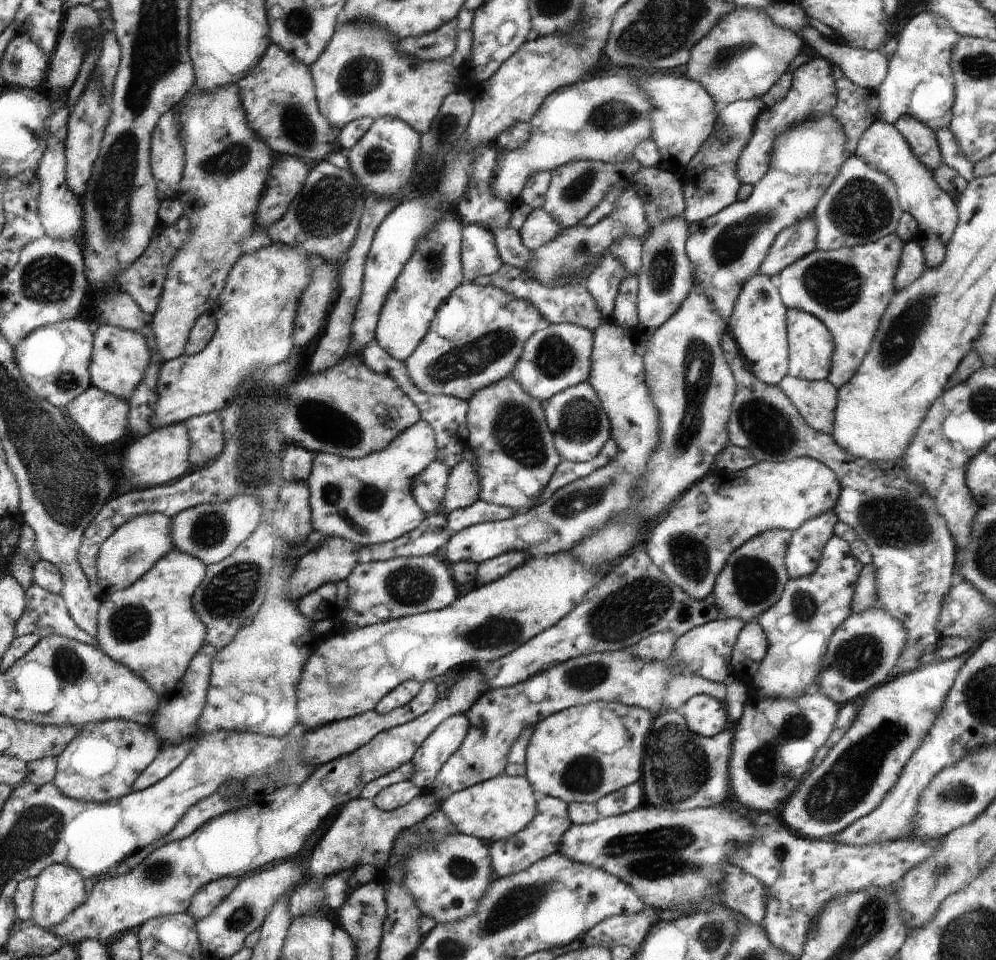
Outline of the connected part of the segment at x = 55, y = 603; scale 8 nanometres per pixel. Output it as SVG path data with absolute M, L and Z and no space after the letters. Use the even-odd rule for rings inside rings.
M34 584L27 590L27 613L19 622L17 636L39 634L44 637L60 635L100 647L100 639L88 634L74 620L69 604L62 594Z

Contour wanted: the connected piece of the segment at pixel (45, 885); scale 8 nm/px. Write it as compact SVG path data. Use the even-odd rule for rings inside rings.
M54 863L37 878L35 892L35 917L36 924L52 931L57 926L63 925L67 918L82 906L90 895L89 881L76 870L76 867L64 863Z

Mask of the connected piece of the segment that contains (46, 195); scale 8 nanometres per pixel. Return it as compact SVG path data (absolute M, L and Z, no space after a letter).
M65 106L52 115L52 138L50 148L43 156L43 161L35 170L42 180L42 192L40 192L39 211L42 218L42 226L46 230L46 236L55 239L70 240L76 238L82 228L86 228L86 210L82 198L75 193L69 185L69 158L67 155L68 120L70 120L70 108Z

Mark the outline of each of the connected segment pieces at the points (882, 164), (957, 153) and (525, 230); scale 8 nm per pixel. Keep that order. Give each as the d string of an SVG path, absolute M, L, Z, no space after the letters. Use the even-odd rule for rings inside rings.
M878 120L863 134L856 155L893 180L901 209L916 219L917 231L912 240L922 245L927 268L933 269L942 265L947 256L947 246L959 226L956 224L959 212L956 212L954 200L950 202L946 191L939 187L939 183L932 178L932 174L928 174L928 170L924 170L923 163L916 158L907 139L894 124Z
M949 127L939 128L936 133L938 134L939 146L942 150L944 162L955 171L959 171L969 183L976 177L975 165L966 155L961 153L961 148L955 134Z
M542 207L534 209L519 230L522 242L529 251L542 248L547 242L560 236L562 228Z

